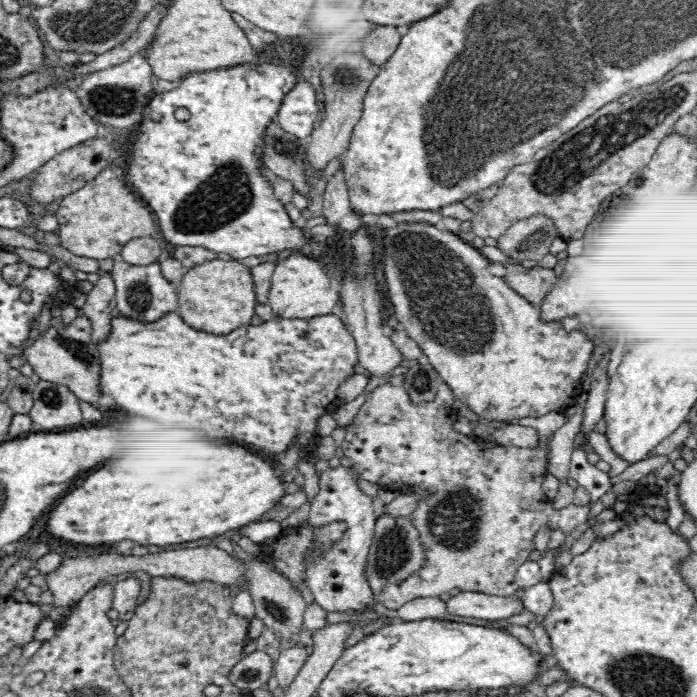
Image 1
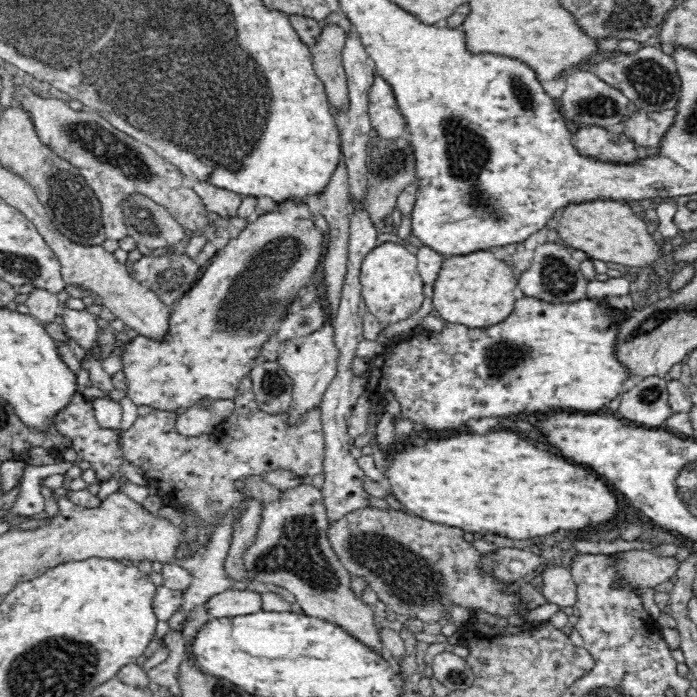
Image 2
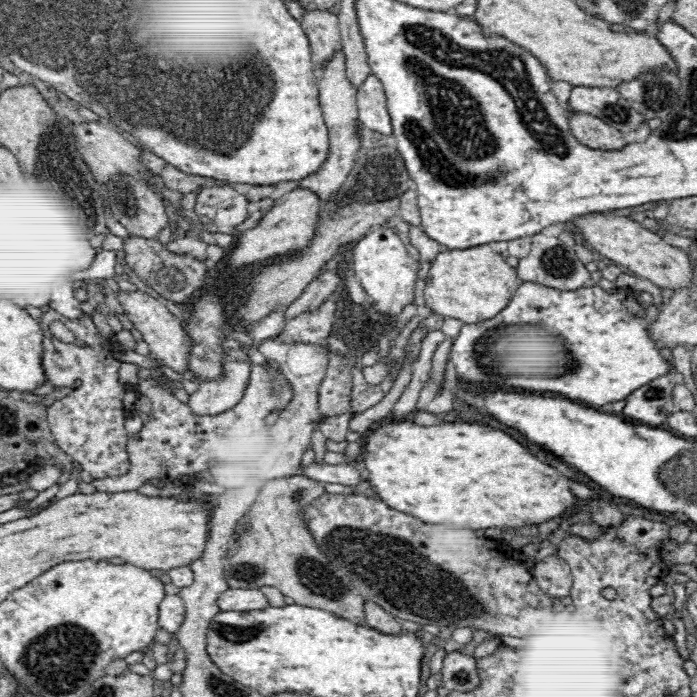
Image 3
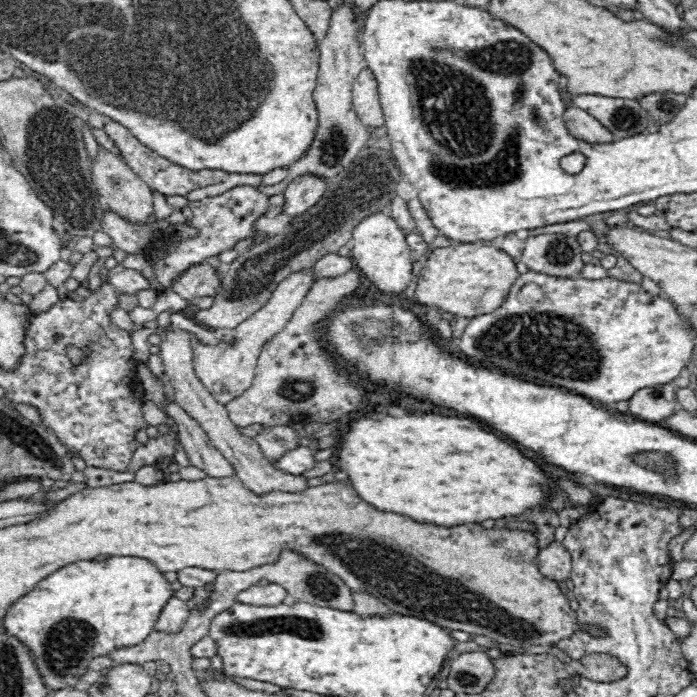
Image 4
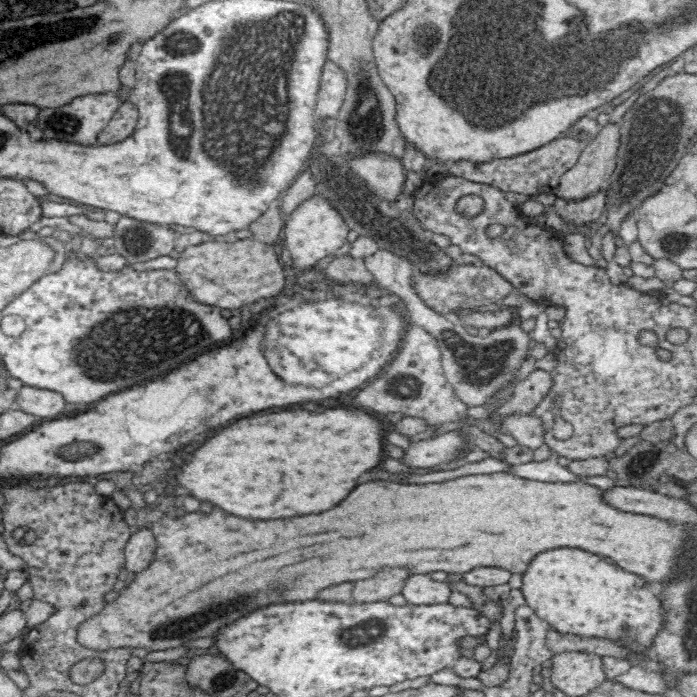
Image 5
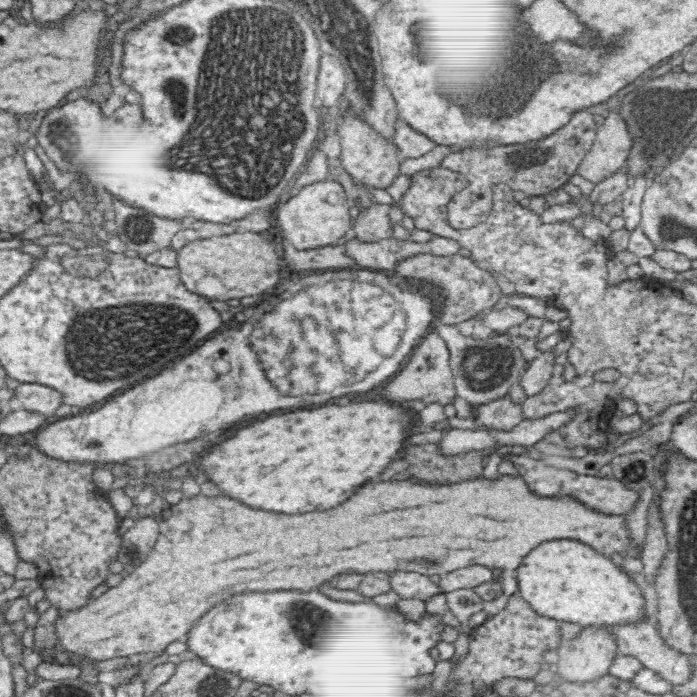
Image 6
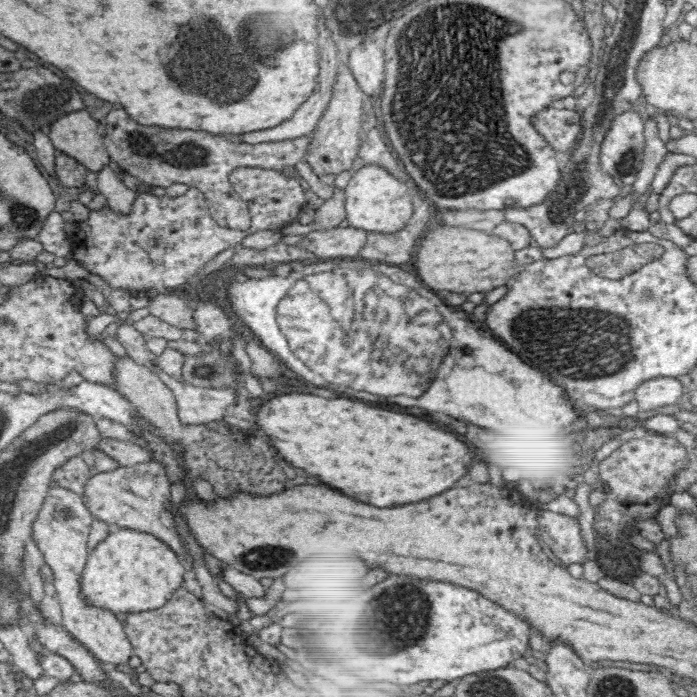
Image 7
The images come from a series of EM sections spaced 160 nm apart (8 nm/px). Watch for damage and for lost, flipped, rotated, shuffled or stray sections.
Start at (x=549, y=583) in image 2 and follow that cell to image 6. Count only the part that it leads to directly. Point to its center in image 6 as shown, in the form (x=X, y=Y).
(x=137, y=542)

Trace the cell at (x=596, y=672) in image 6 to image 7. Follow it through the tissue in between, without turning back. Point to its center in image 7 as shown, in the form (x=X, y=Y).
(x=61, y=529)

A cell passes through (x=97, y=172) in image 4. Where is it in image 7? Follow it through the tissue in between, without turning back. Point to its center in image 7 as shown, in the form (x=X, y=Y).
(x=76, y=135)

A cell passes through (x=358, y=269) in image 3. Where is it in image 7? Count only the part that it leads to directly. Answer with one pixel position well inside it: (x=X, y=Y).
(x=376, y=201)

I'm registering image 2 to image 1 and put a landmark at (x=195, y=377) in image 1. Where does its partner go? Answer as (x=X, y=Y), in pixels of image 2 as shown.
(x=501, y=377)

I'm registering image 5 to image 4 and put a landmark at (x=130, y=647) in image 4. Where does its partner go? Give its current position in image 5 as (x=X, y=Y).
(x=566, y=647)

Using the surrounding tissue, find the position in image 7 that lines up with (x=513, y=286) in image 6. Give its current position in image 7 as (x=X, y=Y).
(x=183, y=286)

